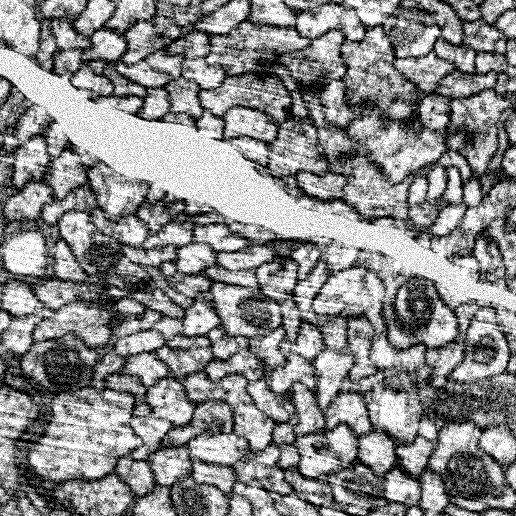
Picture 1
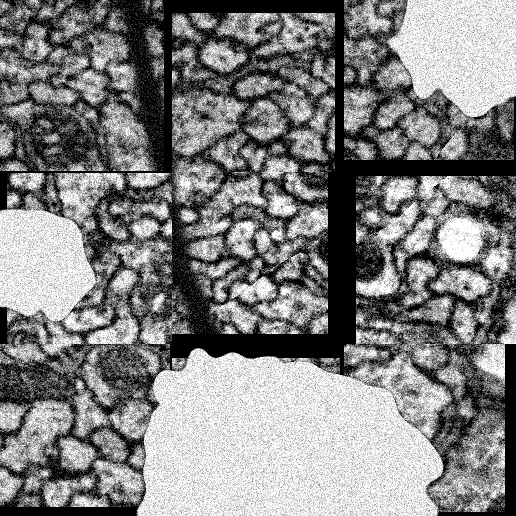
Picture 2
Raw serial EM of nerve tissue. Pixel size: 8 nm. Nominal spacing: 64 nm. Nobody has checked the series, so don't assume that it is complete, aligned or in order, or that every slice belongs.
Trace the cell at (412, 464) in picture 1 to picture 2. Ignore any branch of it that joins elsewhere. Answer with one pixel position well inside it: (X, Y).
(91, 416)

